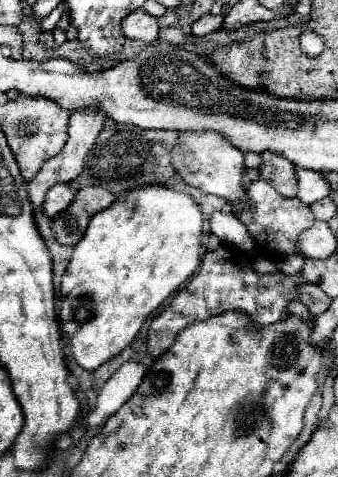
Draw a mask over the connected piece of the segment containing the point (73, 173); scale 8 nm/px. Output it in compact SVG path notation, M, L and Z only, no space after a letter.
M76 111L76 113L70 115L68 141L66 141L62 153L60 153L58 157L52 157L48 163L44 163L44 167L40 169L40 173L28 183L30 201L32 201L32 205L34 205L36 211L42 211L42 209L44 209L44 207L42 207L42 205L44 205L44 195L46 195L46 191L48 191L52 185L56 185L56 183L70 183L70 181L74 181L74 179L82 173L82 169L84 169L84 159L86 159L86 155L90 153L90 149L92 149L96 137L98 137L98 133L102 131L104 121L106 121L104 113L98 113L98 111L96 111L96 113Z

